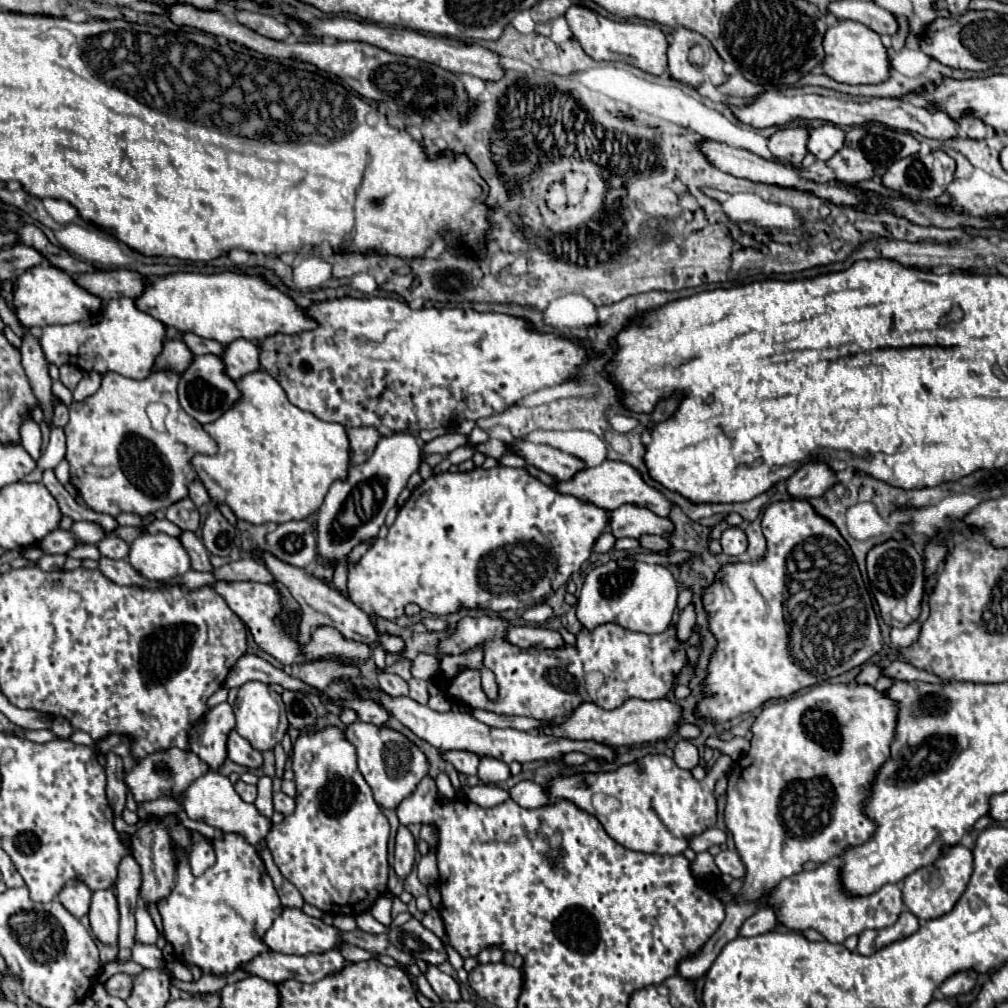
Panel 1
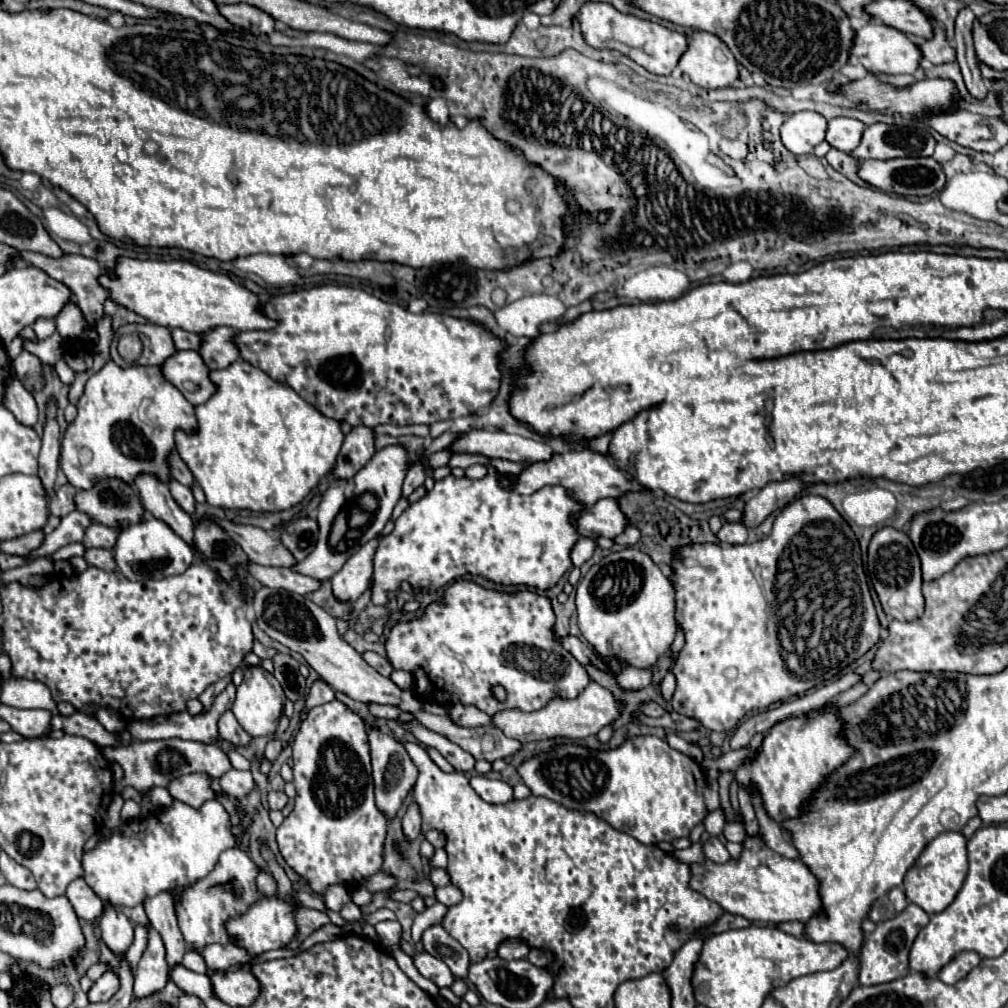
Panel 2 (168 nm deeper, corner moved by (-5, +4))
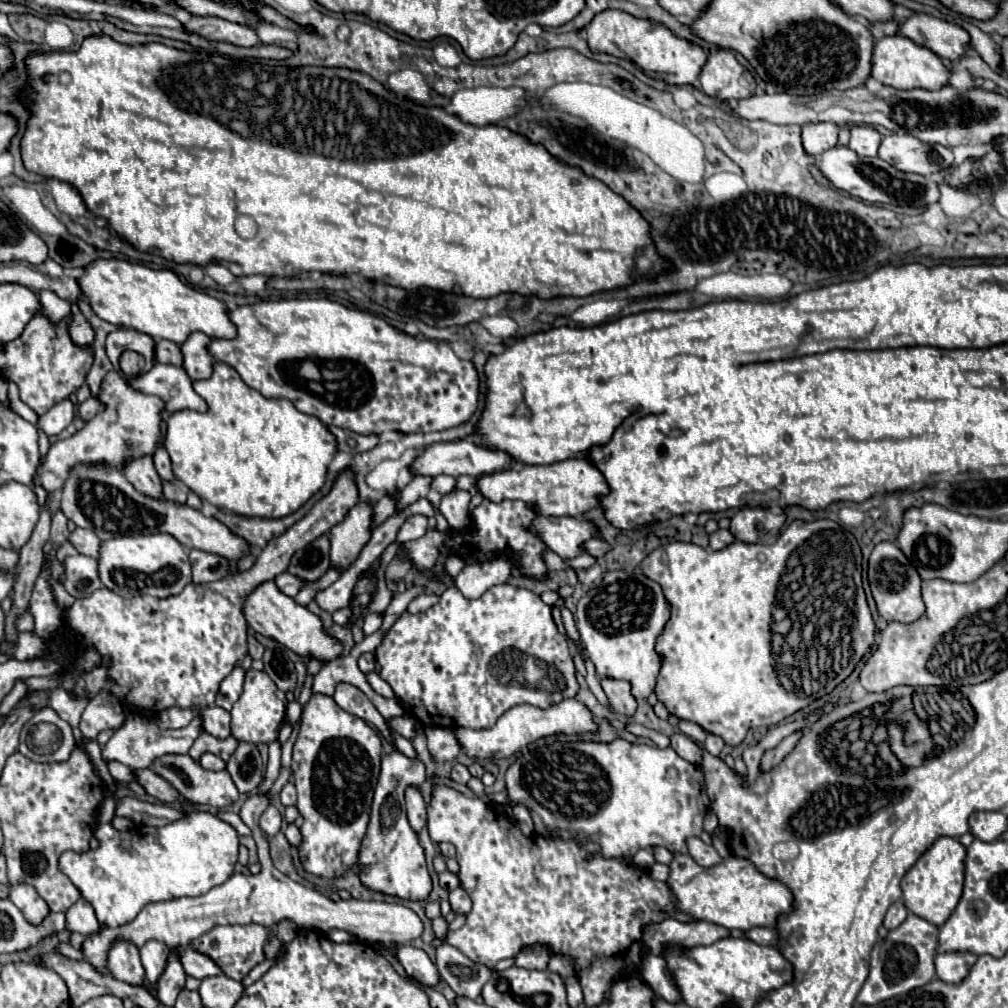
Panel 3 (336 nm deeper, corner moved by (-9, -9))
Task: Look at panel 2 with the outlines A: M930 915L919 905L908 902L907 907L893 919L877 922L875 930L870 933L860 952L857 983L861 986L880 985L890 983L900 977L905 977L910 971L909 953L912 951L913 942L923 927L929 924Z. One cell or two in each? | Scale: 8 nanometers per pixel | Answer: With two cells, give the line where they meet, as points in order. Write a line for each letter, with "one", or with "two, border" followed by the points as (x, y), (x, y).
A: one

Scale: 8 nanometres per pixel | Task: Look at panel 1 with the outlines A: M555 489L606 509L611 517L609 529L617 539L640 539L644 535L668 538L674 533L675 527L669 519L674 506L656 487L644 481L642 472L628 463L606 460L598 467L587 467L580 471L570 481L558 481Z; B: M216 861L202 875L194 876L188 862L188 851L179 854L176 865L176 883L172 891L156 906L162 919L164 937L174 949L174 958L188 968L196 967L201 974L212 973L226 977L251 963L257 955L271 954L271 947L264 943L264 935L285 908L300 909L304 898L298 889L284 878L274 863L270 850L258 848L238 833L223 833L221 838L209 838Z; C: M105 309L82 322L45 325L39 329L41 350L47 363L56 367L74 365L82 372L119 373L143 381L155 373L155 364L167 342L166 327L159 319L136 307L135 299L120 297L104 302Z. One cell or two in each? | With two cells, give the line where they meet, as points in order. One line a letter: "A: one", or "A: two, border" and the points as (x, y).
A: two, border (609, 512), (620, 505), (632, 503), (645, 506), (660, 516), (668, 518)
B: two, border (259, 848), (258, 851), (261, 859), (284, 908)
C: one

